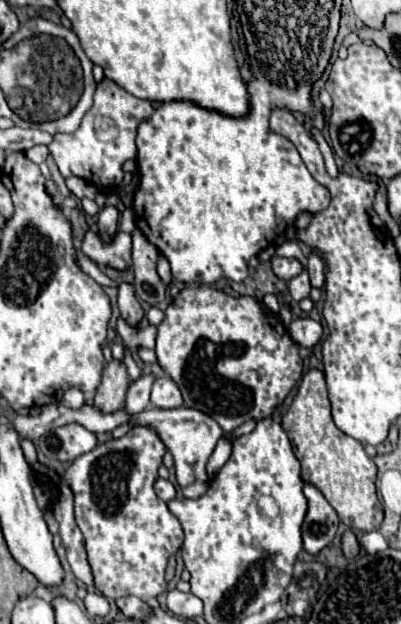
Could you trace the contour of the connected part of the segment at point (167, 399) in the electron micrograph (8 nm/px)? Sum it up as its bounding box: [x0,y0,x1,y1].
[150,375,184,409]

